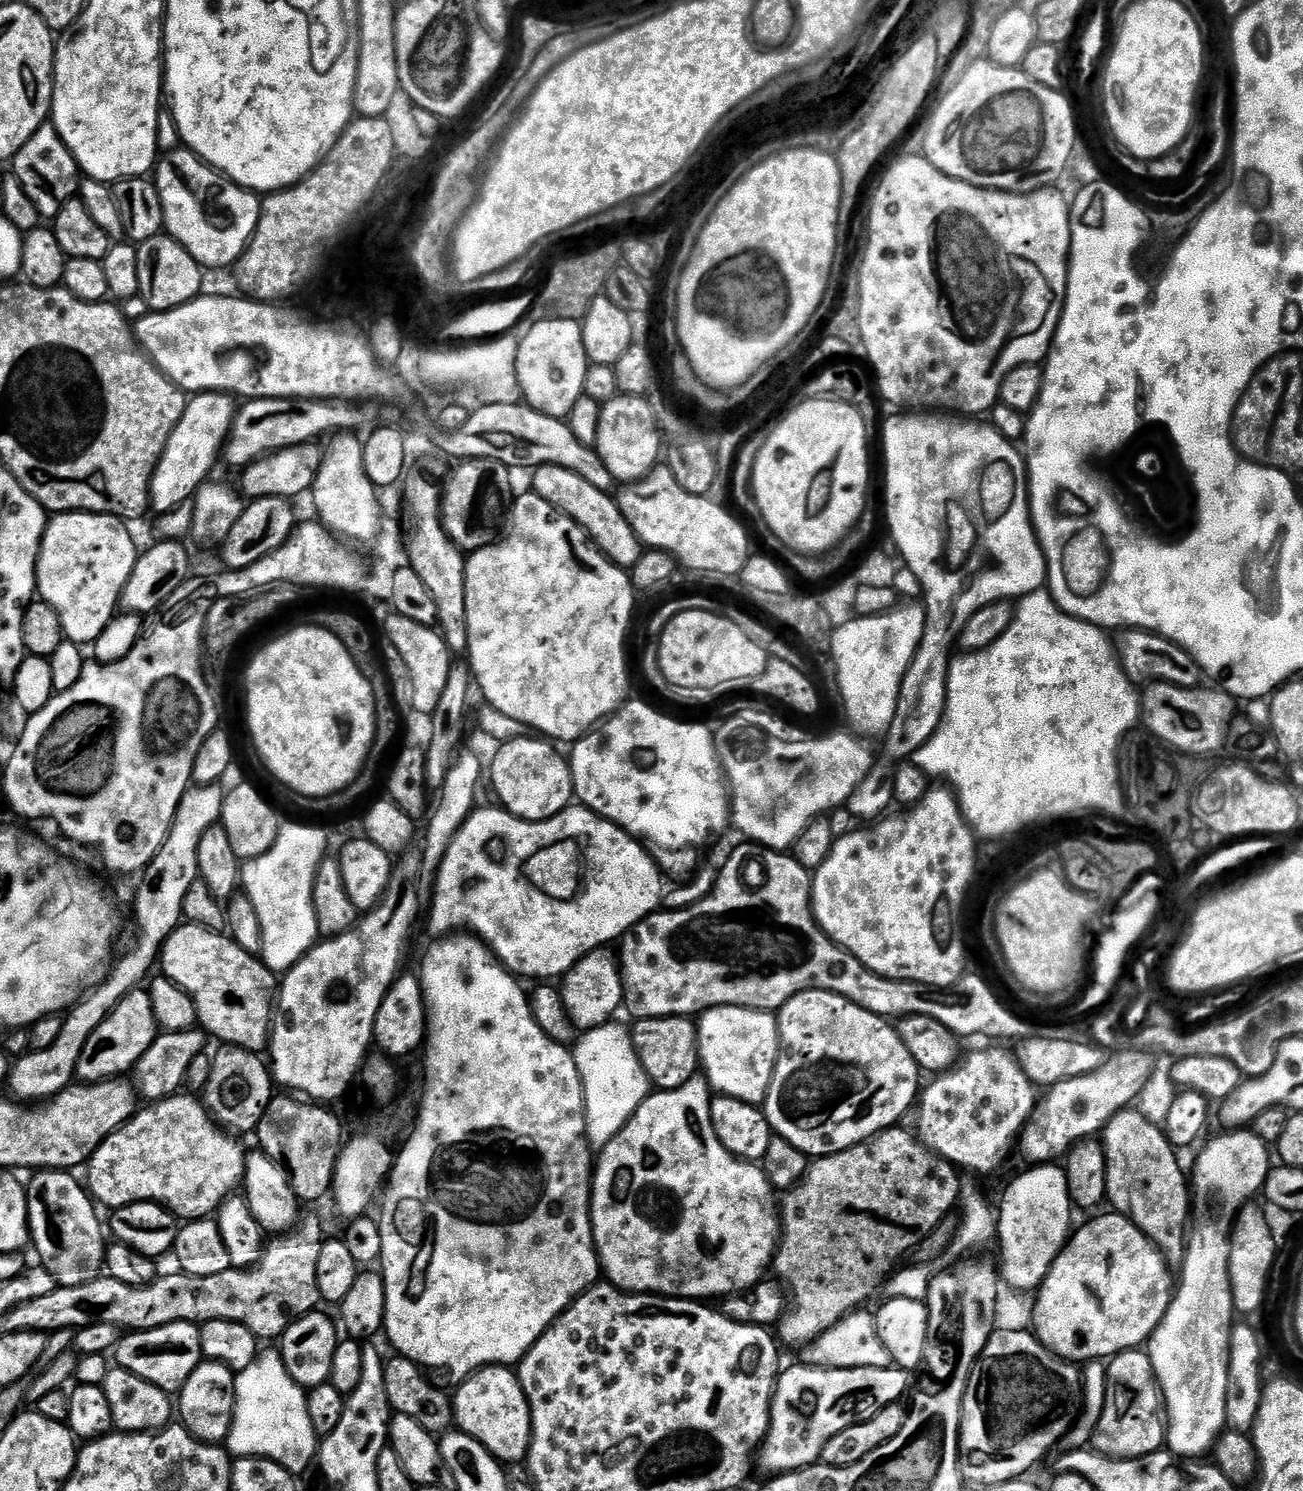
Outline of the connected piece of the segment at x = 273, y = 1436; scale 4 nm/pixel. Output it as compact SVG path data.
M279 1351L264 1352L257 1355L246 1370L235 1373L236 1405L232 1429L226 1441L226 1448L233 1457L259 1456L261 1460L273 1460L278 1466L293 1474L301 1474L308 1467L313 1467L318 1456L318 1437L314 1426L310 1426L310 1410L306 1410L308 1397L305 1389L287 1372Z

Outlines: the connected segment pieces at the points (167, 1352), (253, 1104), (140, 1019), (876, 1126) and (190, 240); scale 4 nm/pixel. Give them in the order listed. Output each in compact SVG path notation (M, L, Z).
M174 1322L145 1332L129 1331L119 1337L114 1349L114 1360L116 1356L115 1363L119 1367L130 1370L130 1374L169 1394L179 1393L190 1374L194 1374L196 1367L201 1364L203 1355L199 1327L186 1322Z
M223 1045L218 1050L213 1055L210 1081L202 1093L205 1108L223 1129L253 1133L274 1095L271 1069L261 1055L245 1048Z
M147 990L126 994L126 998L122 998L122 1002L114 1006L106 1022L102 1022L102 1026L98 1026L94 1034L90 1034L90 1042L86 1042L86 1047L82 1050L82 1058L78 1058L75 1079L85 1084L97 1084L103 1080L115 1080L131 1073L142 1058L142 1054L150 1050L157 1035L154 1006L150 1002L150 994Z
M810 988L807 992L799 992L790 1002L786 1002L778 1010L778 1023L780 1026L780 1057L776 1063L776 1069L772 1075L772 1081L768 1087L768 1096L764 1099L762 1111L768 1118L768 1125L772 1127L775 1135L786 1138L798 1150L802 1150L809 1158L819 1158L838 1154L842 1150L850 1150L850 1146L858 1146L863 1140L870 1140L879 1132L885 1132L887 1128L899 1125L900 1120L908 1112L908 1107L915 1105L918 1100L918 1093L922 1088L922 1073L920 1067L914 1062L910 1050L906 1050L906 1042L902 1042L899 1031L892 1028L887 1019L883 1016L876 1016L870 1010L862 1010L852 1000L845 996L839 996L833 992L823 992L820 988Z
M187 150L169 152L154 169L154 183L162 198L167 235L183 246L205 269L235 265L244 255L260 222L261 197L229 180Z

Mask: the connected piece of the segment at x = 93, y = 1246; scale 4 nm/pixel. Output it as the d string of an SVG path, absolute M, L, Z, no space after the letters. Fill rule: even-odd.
M39 1169L31 1176L26 1184L29 1233L33 1249L36 1248L41 1258L41 1265L51 1273L59 1287L82 1285L95 1280L105 1265L104 1255L107 1252L95 1201L83 1183L79 1183L67 1169Z

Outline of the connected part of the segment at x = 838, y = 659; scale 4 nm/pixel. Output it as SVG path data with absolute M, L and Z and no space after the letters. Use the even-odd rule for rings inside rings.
M901 603L879 616L856 616L832 634L830 657L836 663L836 680L844 699L844 712L857 733L887 733L894 722L902 678L922 642L926 613L919 603Z

